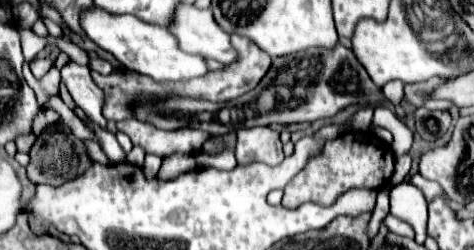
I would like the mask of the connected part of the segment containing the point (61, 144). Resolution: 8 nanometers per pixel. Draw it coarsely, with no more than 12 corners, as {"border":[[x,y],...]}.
{"border":[[49,126],[31,148],[33,184],[61,184],[91,166],[67,126]]}

